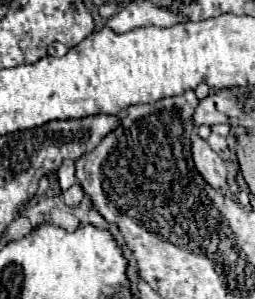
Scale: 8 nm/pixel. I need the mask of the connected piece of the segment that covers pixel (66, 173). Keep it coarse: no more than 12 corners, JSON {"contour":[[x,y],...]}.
{"contour":[[64,160],[58,170],[60,188],[68,190],[74,178],[74,162]]}

